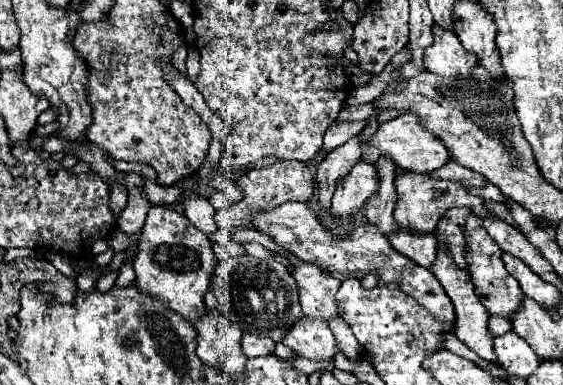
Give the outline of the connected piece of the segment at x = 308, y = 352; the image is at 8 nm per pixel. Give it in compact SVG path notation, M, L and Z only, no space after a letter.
M302 317L290 333L282 339L294 353L312 361L326 361L336 355L336 341L326 321L314 321L310 317Z

